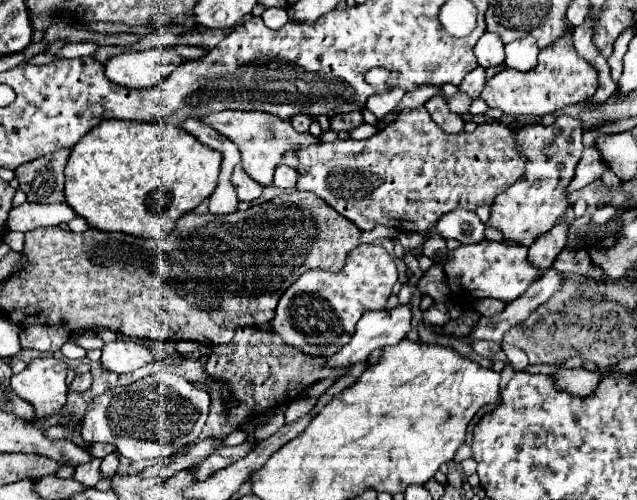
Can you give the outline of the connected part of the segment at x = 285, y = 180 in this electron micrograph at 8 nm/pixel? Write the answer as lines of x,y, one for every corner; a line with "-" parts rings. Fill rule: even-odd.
279,166
275,172
275,186
277,188
293,188
297,184
297,172
289,166

